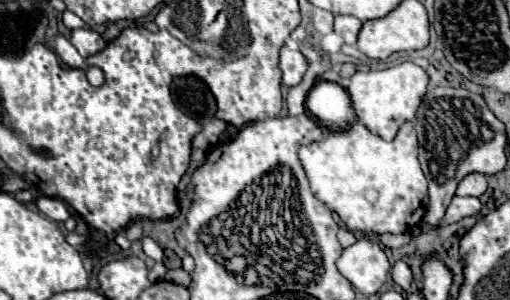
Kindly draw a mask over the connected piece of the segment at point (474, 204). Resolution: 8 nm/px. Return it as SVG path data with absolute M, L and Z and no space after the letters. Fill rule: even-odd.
M454 197L448 211L446 211L446 217L442 219L440 225L448 225L448 223L456 223L464 217L472 217L472 215L478 215L482 209L482 203L478 197Z

